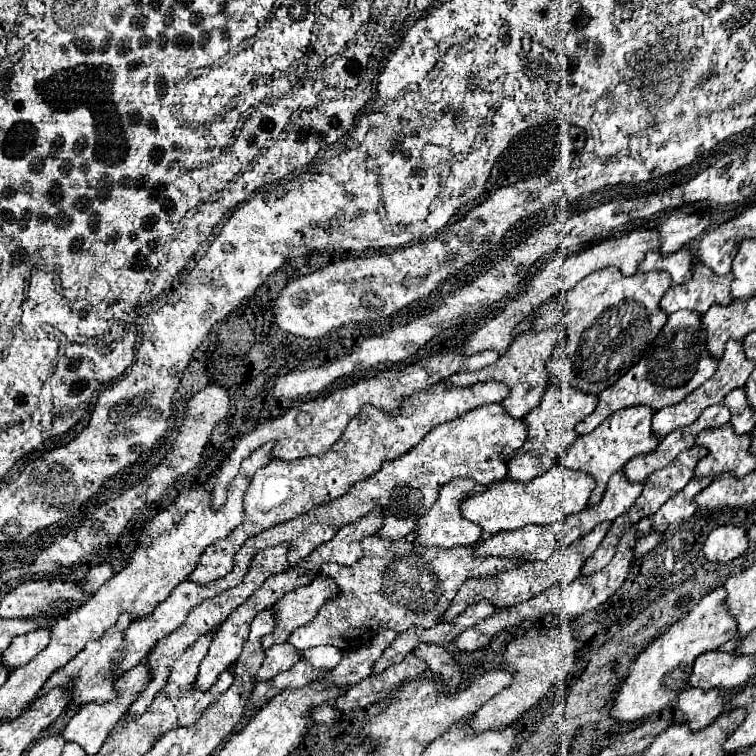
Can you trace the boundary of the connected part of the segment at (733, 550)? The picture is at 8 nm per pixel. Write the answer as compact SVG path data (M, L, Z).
M719 526L709 534L703 552L711 562L729 562L737 556L743 556L747 548L749 548L749 538L745 528Z

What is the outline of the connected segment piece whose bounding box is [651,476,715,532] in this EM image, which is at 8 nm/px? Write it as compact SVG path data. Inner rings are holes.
M705 476L705 478L699 478L699 480L693 478L693 480L687 484L687 488L679 490L671 500L667 500L667 502L659 508L657 514L651 516L651 520L653 520L653 530L655 530L655 532L667 532L669 528L675 526L675 522L681 524L683 520L687 520L689 516L693 516L693 514L699 510L699 506L693 502L695 494L701 492L703 488L707 488L713 480L715 480L713 476Z

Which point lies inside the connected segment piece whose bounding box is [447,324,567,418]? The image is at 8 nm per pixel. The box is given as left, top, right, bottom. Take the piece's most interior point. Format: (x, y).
(523, 367)

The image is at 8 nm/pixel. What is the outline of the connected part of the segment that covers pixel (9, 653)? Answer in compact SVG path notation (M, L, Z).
M37 628L35 632L27 632L13 638L9 648L3 652L3 664L7 668L19 668L27 664L33 656L47 648L49 636L51 636L49 628Z

